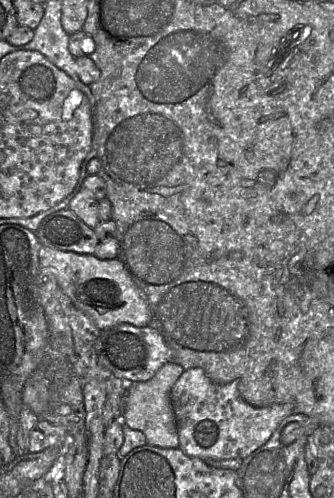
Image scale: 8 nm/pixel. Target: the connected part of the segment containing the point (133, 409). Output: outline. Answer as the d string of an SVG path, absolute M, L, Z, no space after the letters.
M170 361L164 364L149 380L134 382L128 389L123 423L133 430L141 431L145 435L148 445L164 449L179 448L178 430L170 392L183 371L181 365Z

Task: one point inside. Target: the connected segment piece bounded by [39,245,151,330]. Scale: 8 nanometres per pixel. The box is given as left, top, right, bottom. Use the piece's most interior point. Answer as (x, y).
(102, 289)

